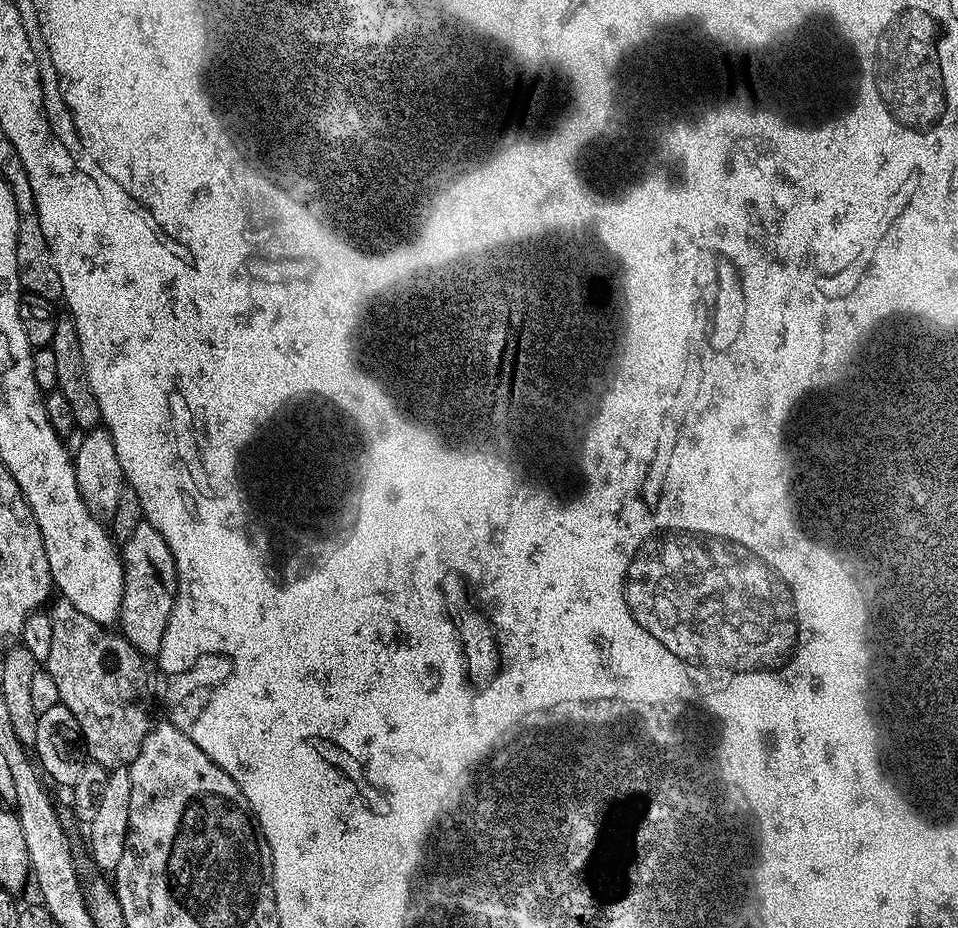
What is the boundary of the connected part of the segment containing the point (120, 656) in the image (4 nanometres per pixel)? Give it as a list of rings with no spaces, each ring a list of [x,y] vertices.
[[[60,598],[57,601],[50,608],[54,639],[46,670],[58,686],[60,703],[74,714],[74,718],[78,718],[87,759],[109,770],[127,768],[134,758],[138,758],[142,738],[146,738],[154,723],[153,717],[148,717],[145,657],[111,627],[94,622],[94,618],[86,618],[82,610],[74,610],[69,600]]]

